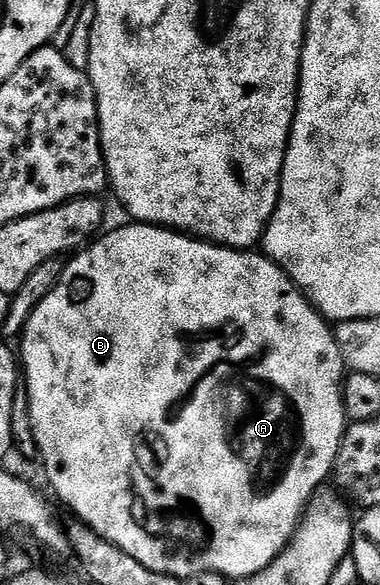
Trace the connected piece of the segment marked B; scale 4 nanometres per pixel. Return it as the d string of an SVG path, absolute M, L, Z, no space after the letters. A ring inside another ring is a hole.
M128 224L132 226L120 226L117 230L112 230L109 232L105 238L97 237L95 241L91 243L87 248L81 249L79 253L75 255L76 259L71 263L70 261L65 265L64 271L60 273L59 278L55 279L52 291L48 295L41 297L37 301L36 307L32 309L32 313L28 315L28 321L24 323L24 328L22 331L22 337L24 339L20 342L20 350L18 346L18 354L22 359L22 378L24 378L28 383L26 383L26 389L28 392L28 407L30 408L30 420L32 421L32 431L34 432L34 440L36 441L36 448L38 451L39 461L44 461L44 474L48 477L48 482L52 485L52 490L93 530L95 537L97 539L106 541L111 544L111 546L118 547L122 552L126 552L128 544L130 544L130 550L132 550L132 544L134 544L134 530L136 530L136 522L140 520L140 516L144 518L144 500L164 500L166 494L170 494L172 490L170 488L198 488L198 490L204 490L206 488L206 500L210 502L220 502L224 504L226 510L230 510L230 520L232 520L232 530L256 530L256 546L264 546L264 562L266 565L270 565L271 562L282 553L283 550L287 549L288 543L291 541L293 534L295 533L297 527L301 522L301 518L304 517L304 512L308 506L308 502L312 498L312 494L315 493L317 489L323 487L325 483L329 481L330 475L333 473L334 467L336 465L336 457L338 456L338 448L340 447L340 442L344 438L344 431L346 429L346 419L344 416L344 380L346 377L346 367L344 364L344 357L342 352L338 348L336 343L336 336L333 327L329 325L326 321L324 315L317 312L314 309L311 302L308 301L303 290L299 286L293 284L288 278L288 275L284 273L282 267L278 263L269 260L263 253L260 252L249 252L246 250L234 250L226 246L218 246L211 242L205 242L195 236L189 236L183 232L177 232L175 230L169 230L163 226L154 226L151 224ZM264 352L264 360L260 362L260 368L256 370L258 374L251 374L248 378L249 383L252 384L263 384L268 386L273 386L276 389L275 393L277 395L283 396L287 399L287 402L291 405L297 400L298 404L301 405L301 411L299 415L304 417L304 443L299 445L302 448L300 455L297 456L295 464L290 464L283 471L284 479L273 488L269 494L256 494L256 490L252 487L252 478L254 478L253 471L249 470L241 461L237 461L234 453L234 444L232 443L232 437L240 426L241 417L241 405L244 398L247 396L247 392L250 388L224 388L226 386L226 354L240 354L240 358L246 358L250 354L260 354Z

